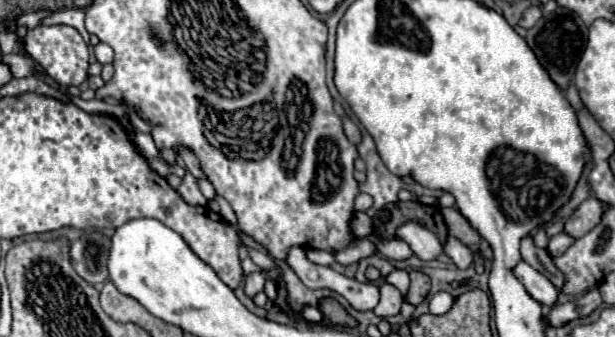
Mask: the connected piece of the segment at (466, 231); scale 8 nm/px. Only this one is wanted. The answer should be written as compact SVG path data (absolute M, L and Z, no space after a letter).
M447 207L447 209L441 209L443 217L445 217L445 223L447 223L447 229L449 229L449 235L457 237L459 241L463 241L465 245L473 245L477 243L481 237L479 233L469 225L469 221L455 209L455 207Z

